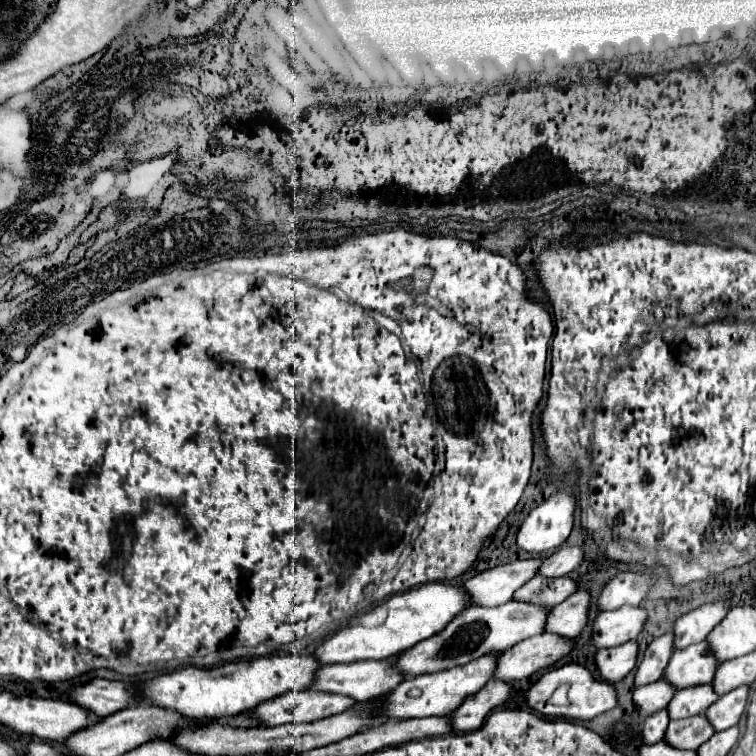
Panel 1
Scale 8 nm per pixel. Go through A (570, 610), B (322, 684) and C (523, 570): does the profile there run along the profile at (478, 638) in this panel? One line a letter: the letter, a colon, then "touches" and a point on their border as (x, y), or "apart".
A: touches (545, 620)
B: touches (395, 670)
C: touches (491, 606)

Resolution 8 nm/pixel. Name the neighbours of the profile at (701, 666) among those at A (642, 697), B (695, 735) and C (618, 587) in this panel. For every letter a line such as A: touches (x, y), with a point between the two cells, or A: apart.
A: touches (669, 684)
B: apart
C: apart

